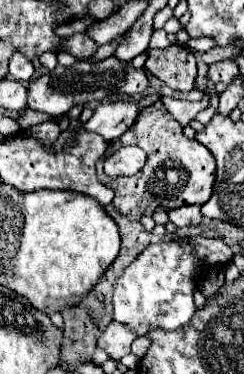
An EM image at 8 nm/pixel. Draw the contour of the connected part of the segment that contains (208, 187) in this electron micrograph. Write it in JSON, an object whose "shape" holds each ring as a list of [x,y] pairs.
{"shape":[[[157,101],[141,109],[137,121],[129,131],[125,131],[117,141],[109,141],[107,155],[119,149],[119,145],[137,145],[147,153],[145,167],[131,177],[107,177],[103,171],[103,161],[97,163],[97,177],[103,185],[115,189],[113,205],[127,217],[139,219],[141,215],[151,215],[155,207],[173,209],[181,205],[203,205],[213,193],[215,159],[205,149],[205,145],[195,139],[187,139],[181,133],[181,125],[167,113],[167,109]]]}

